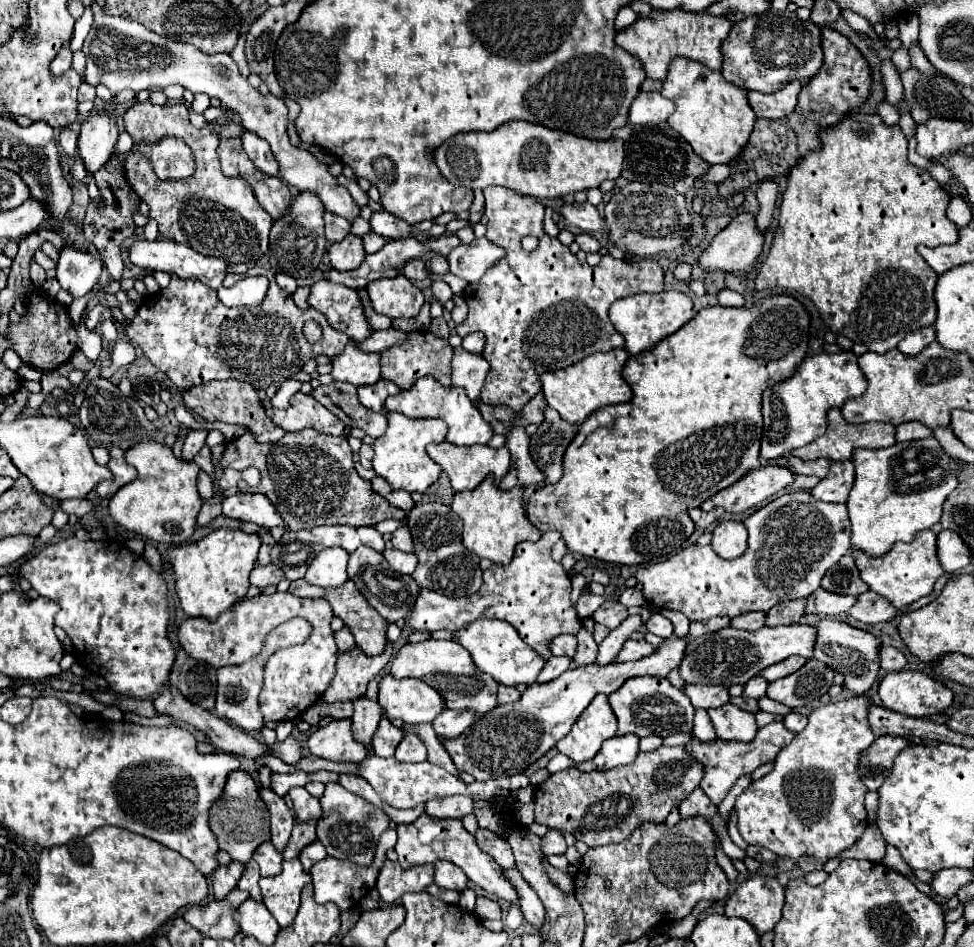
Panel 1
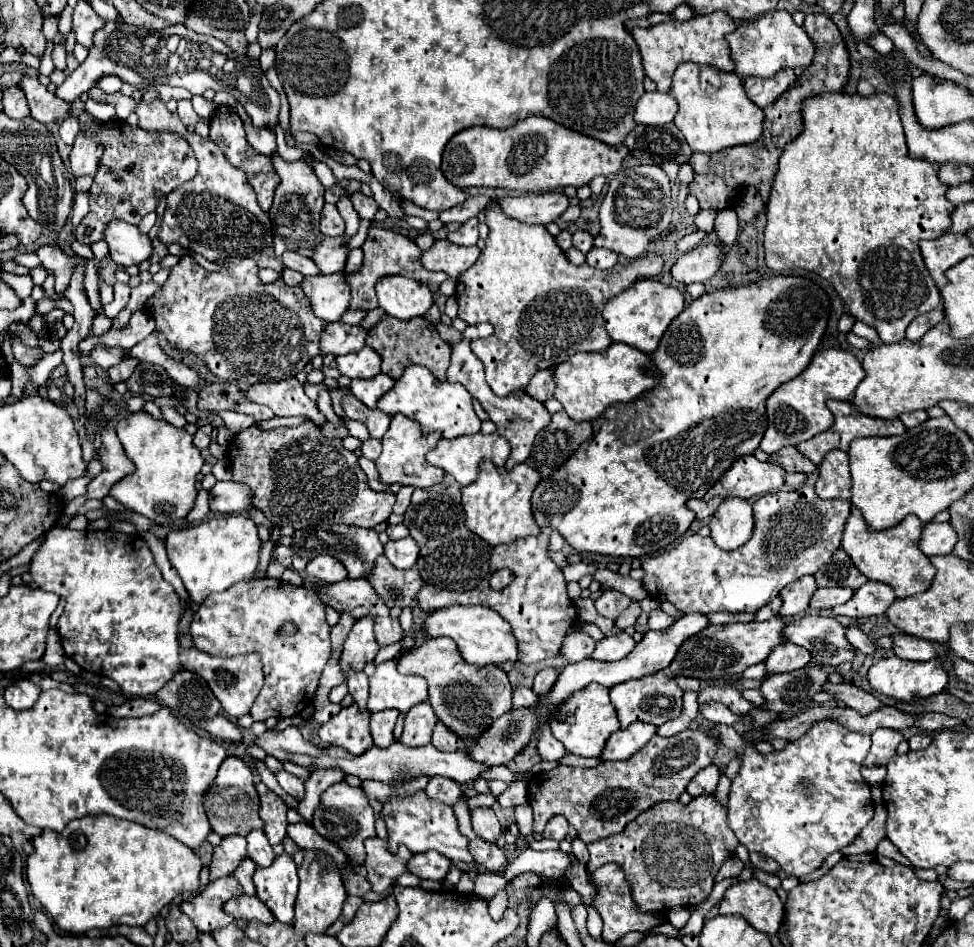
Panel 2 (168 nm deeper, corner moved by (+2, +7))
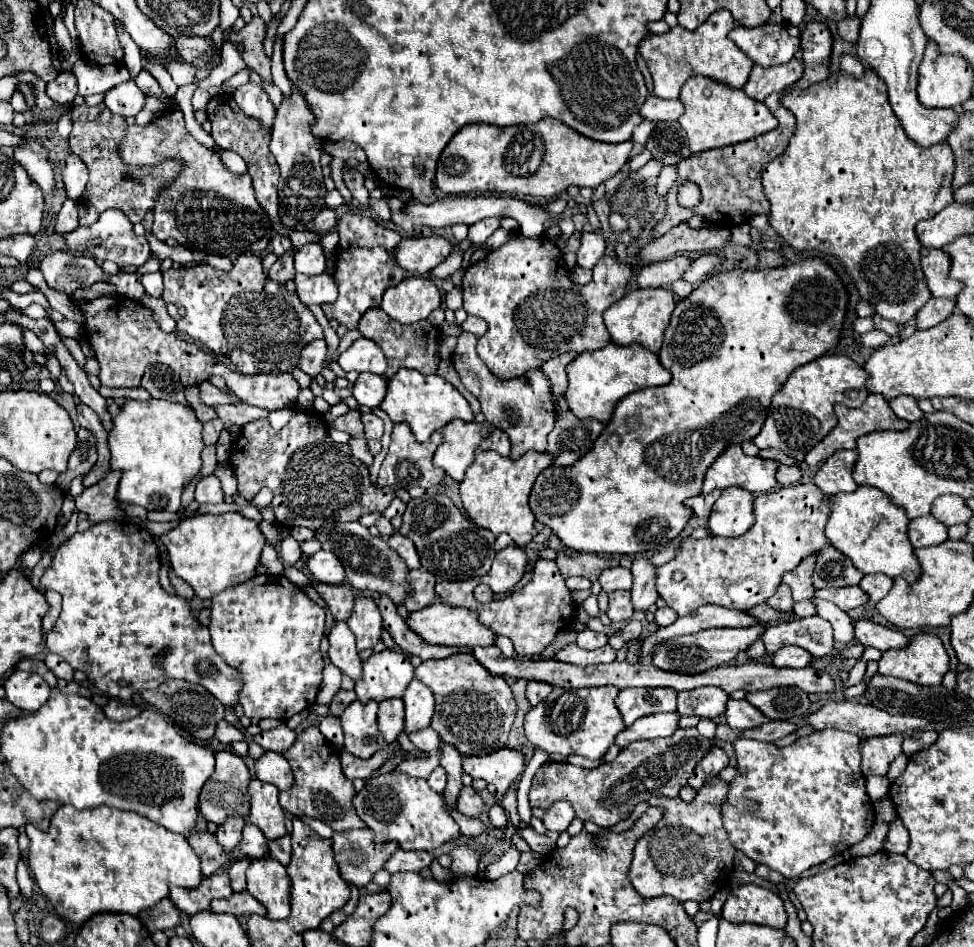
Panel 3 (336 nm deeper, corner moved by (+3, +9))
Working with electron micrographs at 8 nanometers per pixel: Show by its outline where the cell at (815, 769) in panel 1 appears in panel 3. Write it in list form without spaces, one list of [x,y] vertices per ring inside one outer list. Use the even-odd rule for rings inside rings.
[[[818,730],[798,738],[786,748],[776,748],[758,740],[734,742],[738,766],[722,804],[722,820],[730,842],[750,856],[756,864],[766,864],[784,878],[800,878],[812,866],[818,866],[838,852],[848,850],[872,830],[874,808],[866,794],[866,778],[860,770],[860,738],[842,730]]]

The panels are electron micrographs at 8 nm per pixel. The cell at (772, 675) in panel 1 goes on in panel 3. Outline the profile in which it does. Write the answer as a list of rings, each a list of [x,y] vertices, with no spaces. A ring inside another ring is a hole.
[[[784,646],[772,656],[772,664],[778,666],[778,668],[784,668],[784,666],[788,666],[788,668],[804,668],[804,666],[810,664],[810,660],[812,660],[810,652],[802,650],[800,646]]]

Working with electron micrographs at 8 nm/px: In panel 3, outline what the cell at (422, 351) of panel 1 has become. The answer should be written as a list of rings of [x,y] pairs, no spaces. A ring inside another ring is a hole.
[[[372,308],[360,318],[358,330],[364,338],[376,340],[376,344],[382,348],[382,352],[388,360],[388,368],[384,372],[386,378],[392,378],[396,374],[396,370],[402,368],[402,366],[414,368],[422,374],[436,374],[438,372],[438,364],[442,362],[440,352],[438,352],[440,330],[434,324],[430,324],[428,320],[420,320],[420,322],[414,322],[414,324],[402,326],[402,324],[396,324],[392,318],[388,318],[382,308]]]

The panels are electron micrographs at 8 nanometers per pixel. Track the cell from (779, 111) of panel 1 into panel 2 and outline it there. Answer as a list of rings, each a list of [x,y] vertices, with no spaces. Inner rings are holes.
[[[785,68],[785,70],[779,70],[773,78],[747,78],[743,84],[749,100],[755,102],[759,108],[767,108],[789,86],[793,86],[795,80],[797,80],[795,72],[791,68]]]

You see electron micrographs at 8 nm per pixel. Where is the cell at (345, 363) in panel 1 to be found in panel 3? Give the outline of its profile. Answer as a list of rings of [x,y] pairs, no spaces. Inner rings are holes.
[[[358,338],[344,354],[340,354],[338,364],[344,372],[372,372],[382,374],[386,370],[386,358],[376,342],[368,338]]]

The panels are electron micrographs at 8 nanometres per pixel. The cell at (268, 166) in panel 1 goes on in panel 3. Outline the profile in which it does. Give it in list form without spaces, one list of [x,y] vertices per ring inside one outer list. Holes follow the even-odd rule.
[[[248,82],[248,84],[240,86],[232,96],[234,96],[236,104],[240,106],[240,110],[242,110],[246,116],[258,120],[258,122],[262,124],[262,128],[266,128],[266,130],[272,128],[276,110],[274,110],[270,98],[266,96],[266,92],[264,92],[260,86]]]

